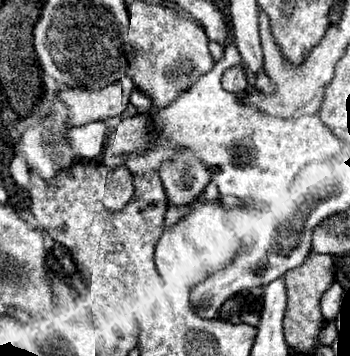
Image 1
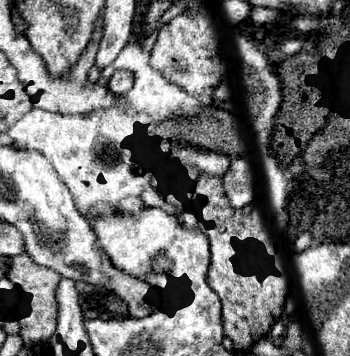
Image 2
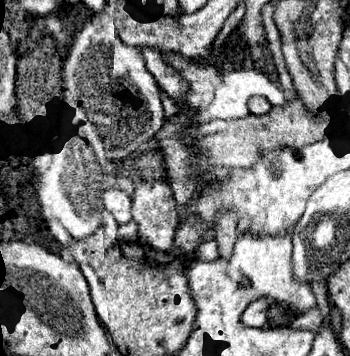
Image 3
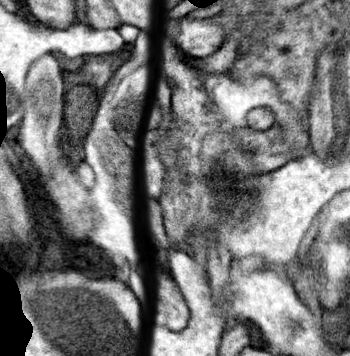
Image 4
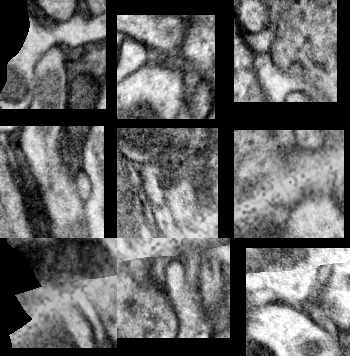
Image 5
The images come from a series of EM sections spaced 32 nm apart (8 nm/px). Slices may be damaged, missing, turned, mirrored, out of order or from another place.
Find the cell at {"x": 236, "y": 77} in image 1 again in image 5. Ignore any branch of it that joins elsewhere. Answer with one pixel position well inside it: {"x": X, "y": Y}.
{"x": 306, "y": 135}

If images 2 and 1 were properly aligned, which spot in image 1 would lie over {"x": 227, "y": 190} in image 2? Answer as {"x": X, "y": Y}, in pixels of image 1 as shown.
{"x": 130, "y": 195}

